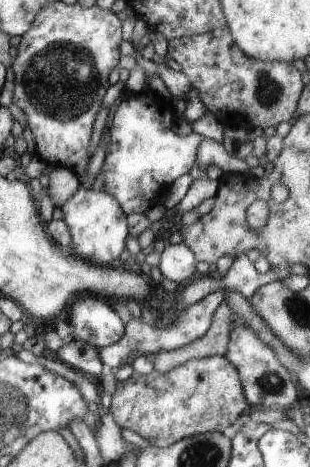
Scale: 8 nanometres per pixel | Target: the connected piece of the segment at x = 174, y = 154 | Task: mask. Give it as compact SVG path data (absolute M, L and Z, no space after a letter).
M150 90L125 96L114 113L110 128L111 145L92 187L116 197L121 207L125 207L125 213L144 214L157 205L161 189L191 169L195 153L203 141L203 136L195 132L177 135L173 131L176 121L173 101L167 101Z

